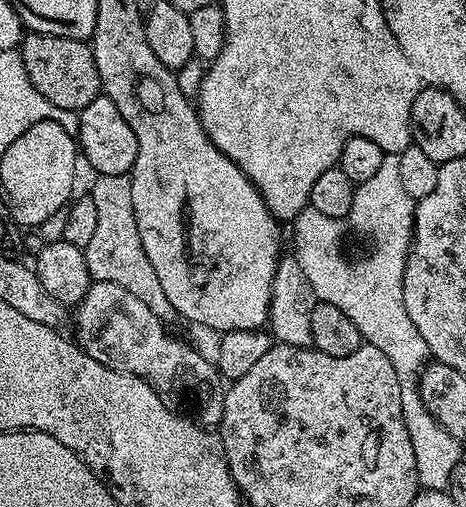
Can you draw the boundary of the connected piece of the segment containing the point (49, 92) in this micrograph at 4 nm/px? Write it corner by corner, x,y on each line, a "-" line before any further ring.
28,32
20,41
18,51
30,82
34,82
34,90
38,90
46,102
67,112
79,113
80,109
90,106
90,102
101,95
100,71
94,62
91,47
85,41

